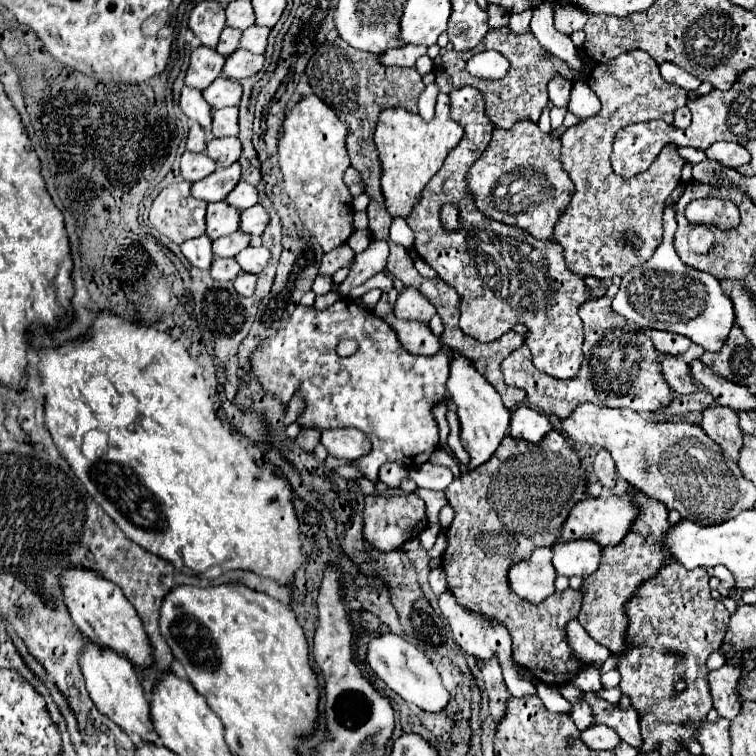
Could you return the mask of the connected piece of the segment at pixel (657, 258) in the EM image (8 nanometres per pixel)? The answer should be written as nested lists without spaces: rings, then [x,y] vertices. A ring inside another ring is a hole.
[[[671,202],[663,212],[665,238],[661,242],[661,248],[655,250],[649,262],[629,270],[629,274],[621,280],[619,292],[615,294],[611,306],[617,314],[625,316],[637,326],[683,334],[703,350],[717,352],[725,344],[725,338],[733,326],[733,320],[735,320],[733,304],[729,296],[723,294],[717,278],[713,278],[711,274],[693,270],[691,266],[683,264],[681,258],[677,256],[673,248],[673,234],[677,228],[675,206],[677,202]]]

